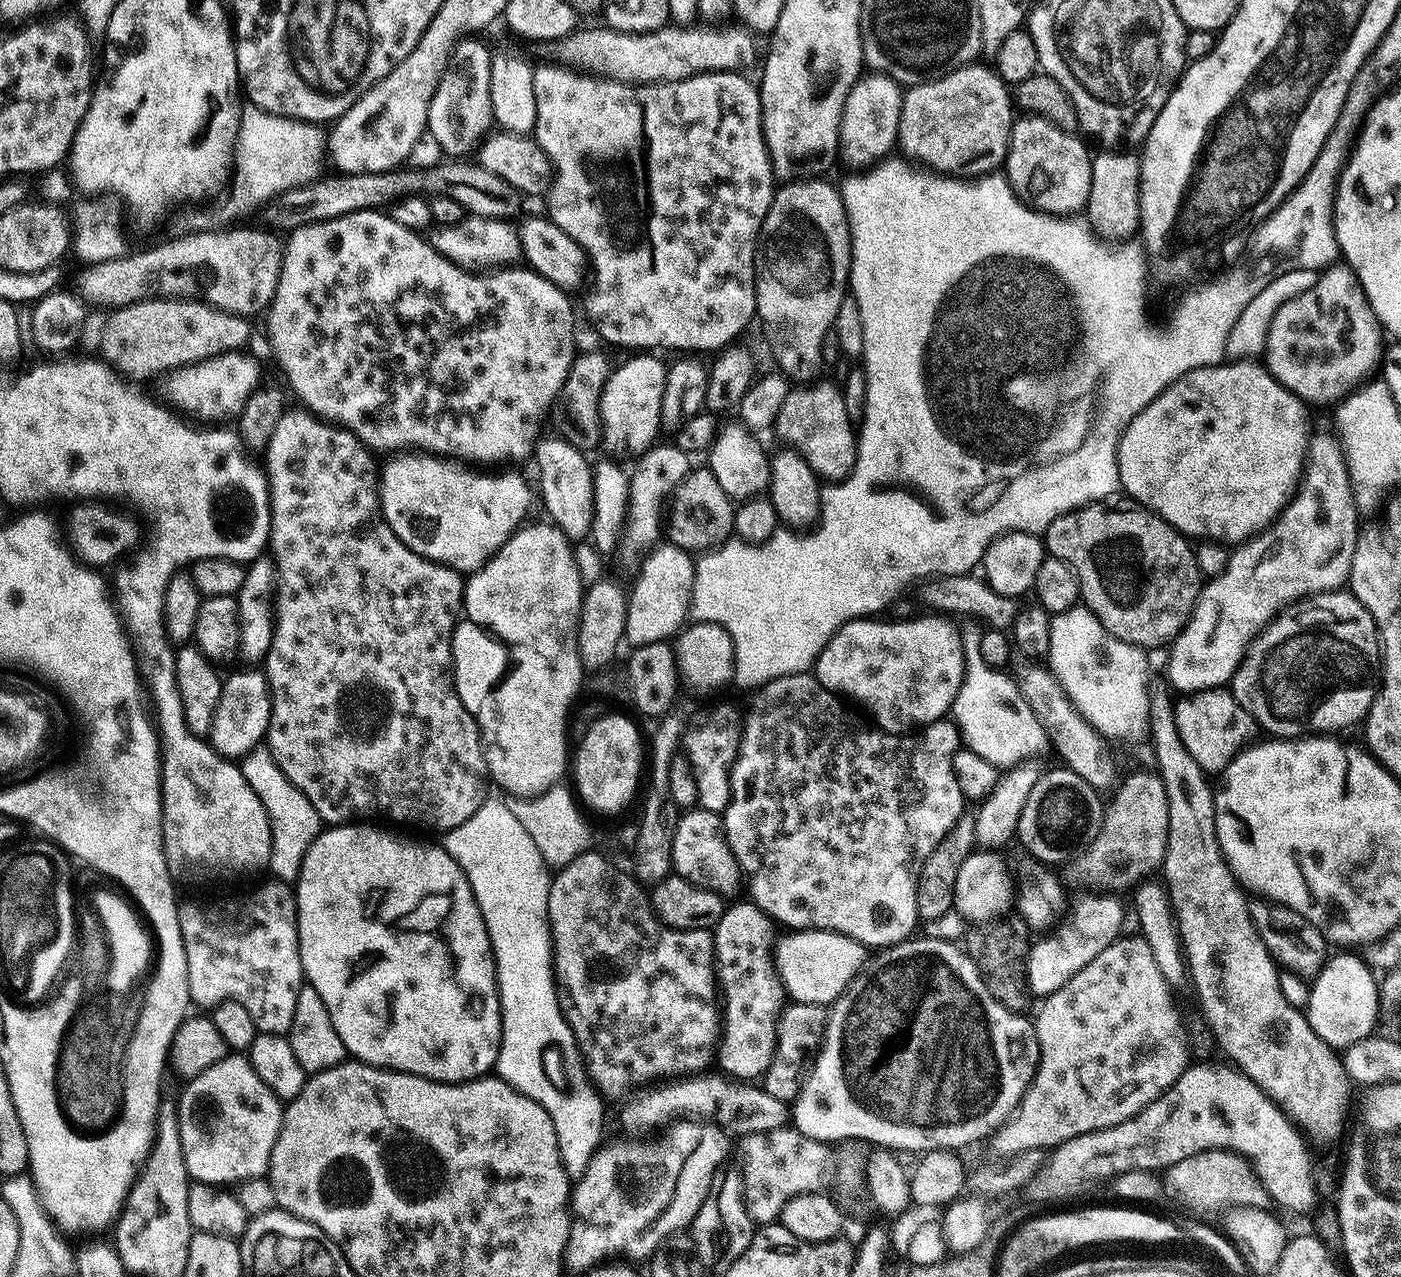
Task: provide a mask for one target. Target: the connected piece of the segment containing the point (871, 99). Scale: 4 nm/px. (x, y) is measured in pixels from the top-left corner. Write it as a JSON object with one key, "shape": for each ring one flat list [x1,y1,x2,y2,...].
{"shape":[[864,74,856,81,846,98,846,106,842,110,840,119,840,147,838,156,841,161,852,167,852,170,864,170,877,162,883,161,889,155,891,148,897,147,898,122,900,121,900,107,904,101,901,85,883,74]]}

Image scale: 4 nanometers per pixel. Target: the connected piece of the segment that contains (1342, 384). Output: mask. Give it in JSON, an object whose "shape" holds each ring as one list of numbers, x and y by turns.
{"shape":[[1336,262,1323,269,1308,290,1287,300,1274,314,1264,343,1262,363,1283,388,1290,390,1305,404,1332,406,1352,395,1373,375,1371,372,1375,368,1377,371,1381,367,1382,357,1376,352,1376,331,1381,327,1380,319,1374,314,1368,295,1356,277,1356,269,1347,263]]}

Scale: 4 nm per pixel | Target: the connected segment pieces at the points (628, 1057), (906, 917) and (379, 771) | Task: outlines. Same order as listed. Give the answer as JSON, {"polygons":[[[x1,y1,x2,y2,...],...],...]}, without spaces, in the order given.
{"polygons":[[[589,850,583,852,578,858,574,858,574,862,571,866,559,869,551,877,549,886,548,886,548,926,552,929,552,970,554,973,554,979,556,982,556,997,560,1003,560,1009,562,1014,566,1018,566,1022,570,1026,570,1030,574,1034,576,1039,576,1047,580,1049,580,1059,584,1062,584,1070,587,1076,587,1079,591,1081,594,1085,597,1092,600,1093,601,1097,605,1101,611,1102,611,1100,620,1100,623,1096,625,1098,631,1097,633,1093,637,1090,643,1089,643,1084,648,1084,646,1086,655,1085,657,1082,671,1082,675,1081,677,1078,685,1077,696,1077,698,1075,707,1073,708,1068,711,1064,714,1064,714,1061,718,1056,718,1041,722,1035,722,1008,721,1005,716,1005,716,996,718,1000,718,959,716,957,716,941,714,939,713,933,706,928,696,928,696,929,674,929,668,928,667,925,663,923,653,911,653,907,650,903,650,896,647,891,627,871,619,872,602,853,596,852,597,850]],[[795,672,793,676,779,676,770,680,755,693,756,705,752,713,747,713,740,736,740,753,732,764,732,797,722,813,722,830,741,867,756,876,752,884,751,903,771,916,779,925,788,930,831,930,843,936,862,942,869,949,879,950,900,944,909,939,918,925,916,912,916,877,920,865,934,850,966,812,966,801,958,786,954,770,954,758,962,748,962,733,951,719,936,720,923,725,922,730,909,735,904,744,896,744,897,733,884,732,863,720,856,712,847,708,845,701,837,693,820,685,815,675]],[[289,407,280,415,266,449,268,498,272,502,266,544,272,547,270,559,274,565,272,645,262,661,262,671,268,678,268,692,272,696,266,746,271,750,274,762,278,762,282,774,286,774,286,778,294,782,302,794,306,794,325,825,347,824,357,818,376,818,372,816,381,812,400,824,412,824,420,820,424,828,437,828,440,834,449,832,451,828,462,826,462,822,466,822,474,810,484,805,490,789,484,745,480,742,480,726,456,693,451,669,452,638,462,616,465,577,445,564,437,564,435,560,428,560,410,550,410,546,406,546,398,534,394,534,380,505,378,464,376,468,370,449,348,429,321,420,303,407,295,407]]]}

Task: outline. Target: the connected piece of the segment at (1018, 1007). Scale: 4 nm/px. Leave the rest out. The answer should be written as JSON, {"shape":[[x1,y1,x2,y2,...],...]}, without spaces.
{"shape":[[1023,922,1009,926,1009,932,995,928,976,928,967,933,964,949,983,978,985,988,1000,1005,1012,1011,1023,1011,1026,1004,1027,956,1030,947,1030,929]]}

